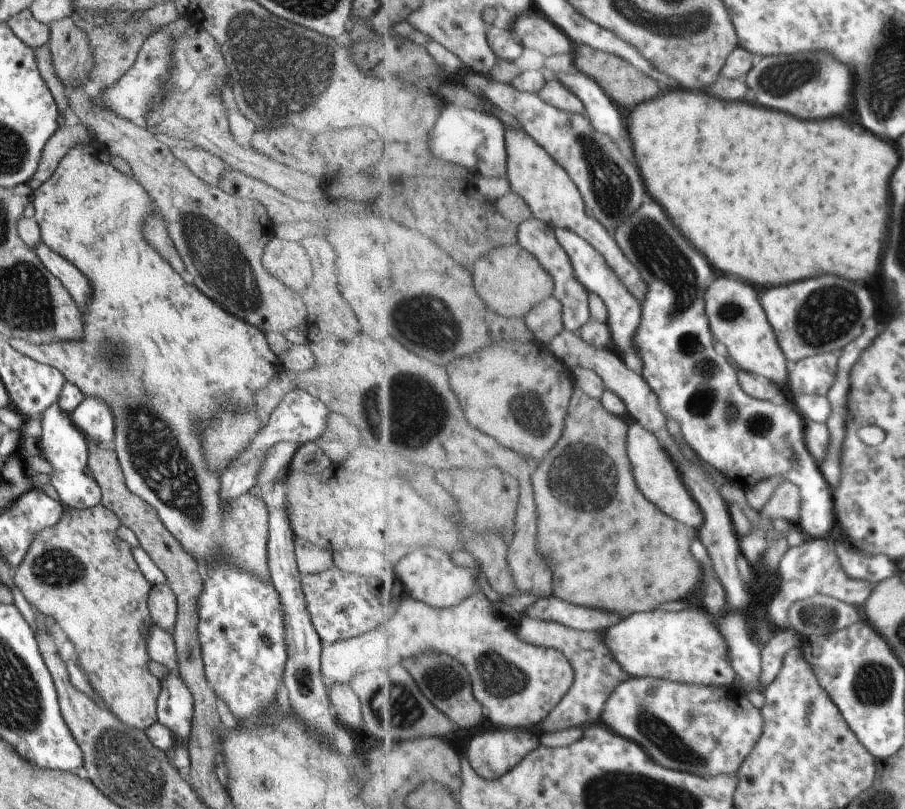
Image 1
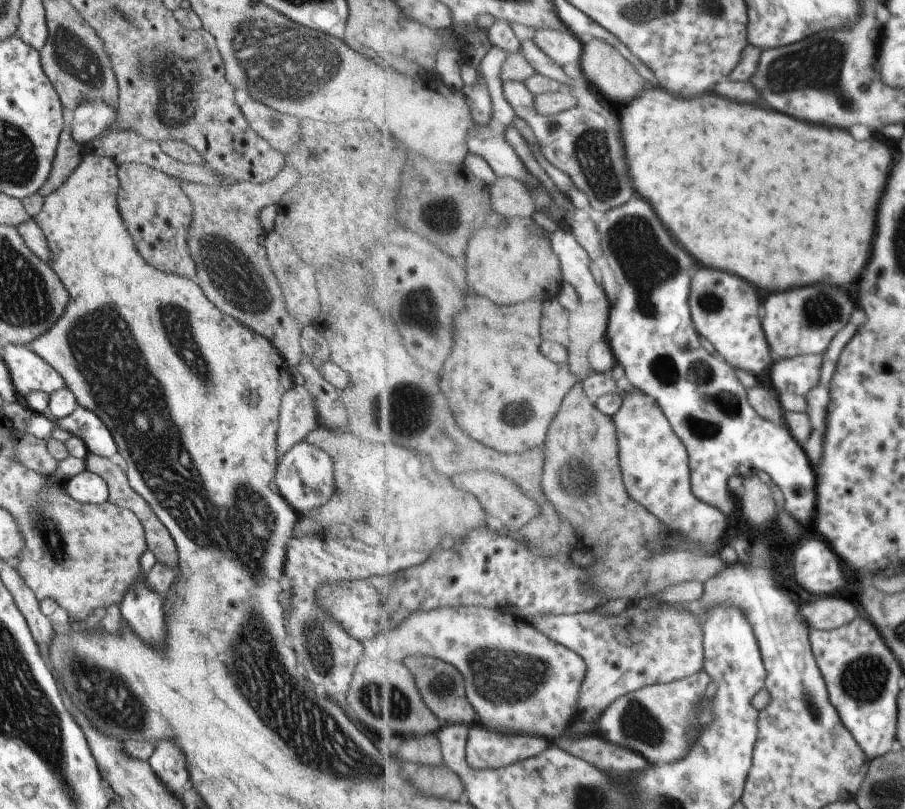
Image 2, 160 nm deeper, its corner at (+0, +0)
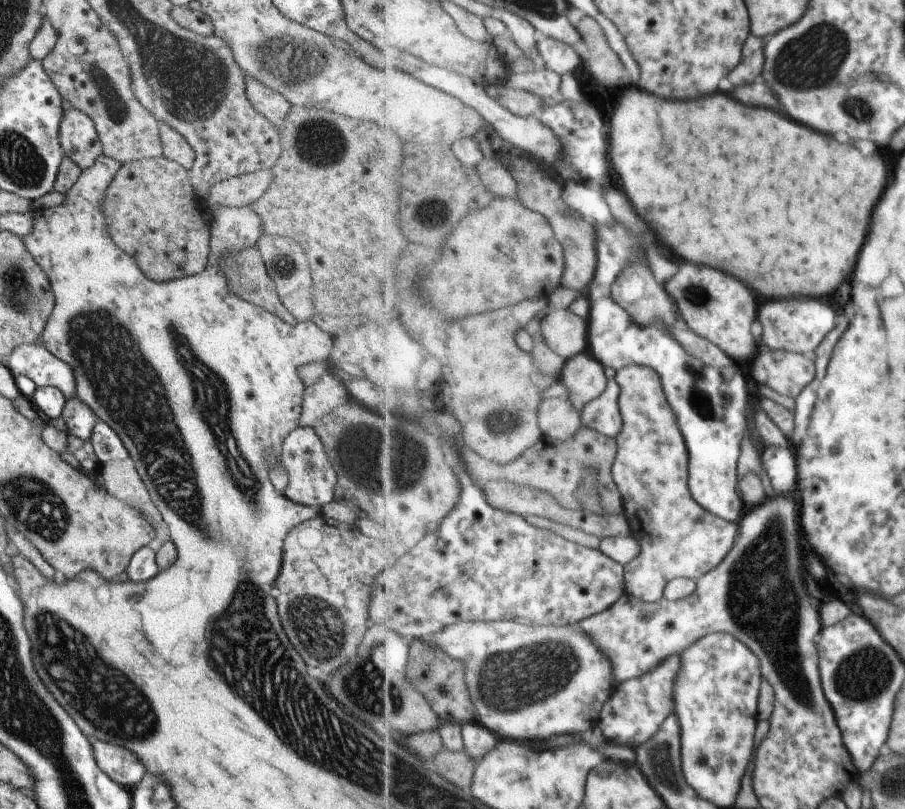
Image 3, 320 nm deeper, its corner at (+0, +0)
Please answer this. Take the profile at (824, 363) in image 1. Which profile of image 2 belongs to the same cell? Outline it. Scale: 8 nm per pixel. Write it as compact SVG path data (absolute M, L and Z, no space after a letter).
M823 355L797 356L774 362L770 370L773 387L780 393L793 392L807 397L821 382Z

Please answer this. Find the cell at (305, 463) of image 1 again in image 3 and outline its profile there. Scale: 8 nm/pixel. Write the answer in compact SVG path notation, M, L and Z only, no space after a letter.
M296 427L291 430L281 444L279 460L281 460L283 470L287 472L287 484L281 493L285 498L289 498L289 501L301 506L315 506L321 509L322 506L333 500L337 472L327 460L327 452L319 438L315 436L312 427Z

